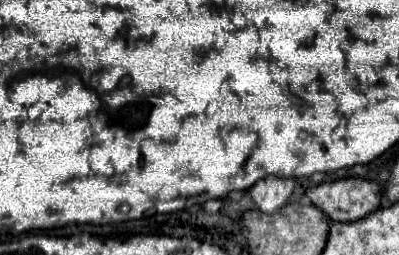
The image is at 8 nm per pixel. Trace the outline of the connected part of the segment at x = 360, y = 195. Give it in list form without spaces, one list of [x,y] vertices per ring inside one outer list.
[[[364,178],[326,182],[306,194],[334,222],[360,220],[382,206],[382,186]]]

